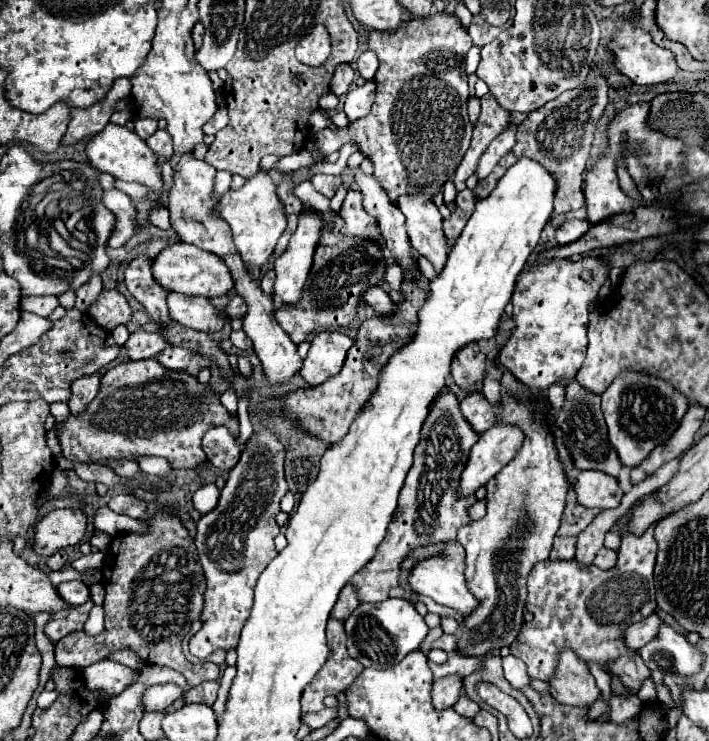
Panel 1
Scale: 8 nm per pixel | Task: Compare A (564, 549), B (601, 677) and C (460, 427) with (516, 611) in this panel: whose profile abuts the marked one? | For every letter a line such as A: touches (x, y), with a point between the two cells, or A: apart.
A: touches (551, 547)
B: apart
C: touches (461, 527)

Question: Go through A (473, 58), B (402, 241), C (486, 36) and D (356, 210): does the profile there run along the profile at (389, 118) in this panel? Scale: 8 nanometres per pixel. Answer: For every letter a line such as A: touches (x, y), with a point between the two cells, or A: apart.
A: touches (465, 60)
B: touches (383, 189)
C: touches (469, 36)
D: apart

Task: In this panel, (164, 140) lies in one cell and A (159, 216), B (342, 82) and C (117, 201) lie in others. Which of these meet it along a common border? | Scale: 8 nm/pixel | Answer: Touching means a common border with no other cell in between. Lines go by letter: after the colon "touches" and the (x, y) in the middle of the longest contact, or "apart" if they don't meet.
A: apart
B: apart
C: apart

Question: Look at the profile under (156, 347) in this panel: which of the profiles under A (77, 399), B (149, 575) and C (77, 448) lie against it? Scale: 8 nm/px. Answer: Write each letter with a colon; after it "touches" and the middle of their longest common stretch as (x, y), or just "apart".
A: apart
B: apart
C: touches (143, 359)

